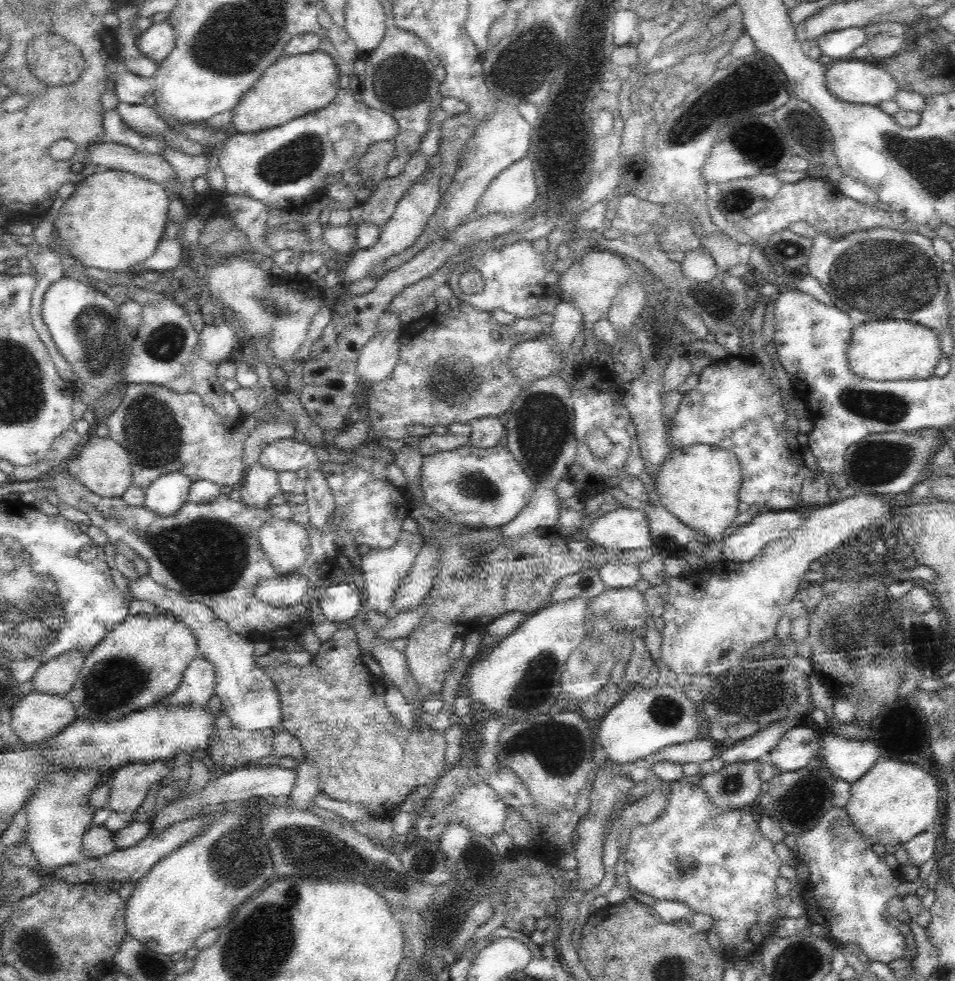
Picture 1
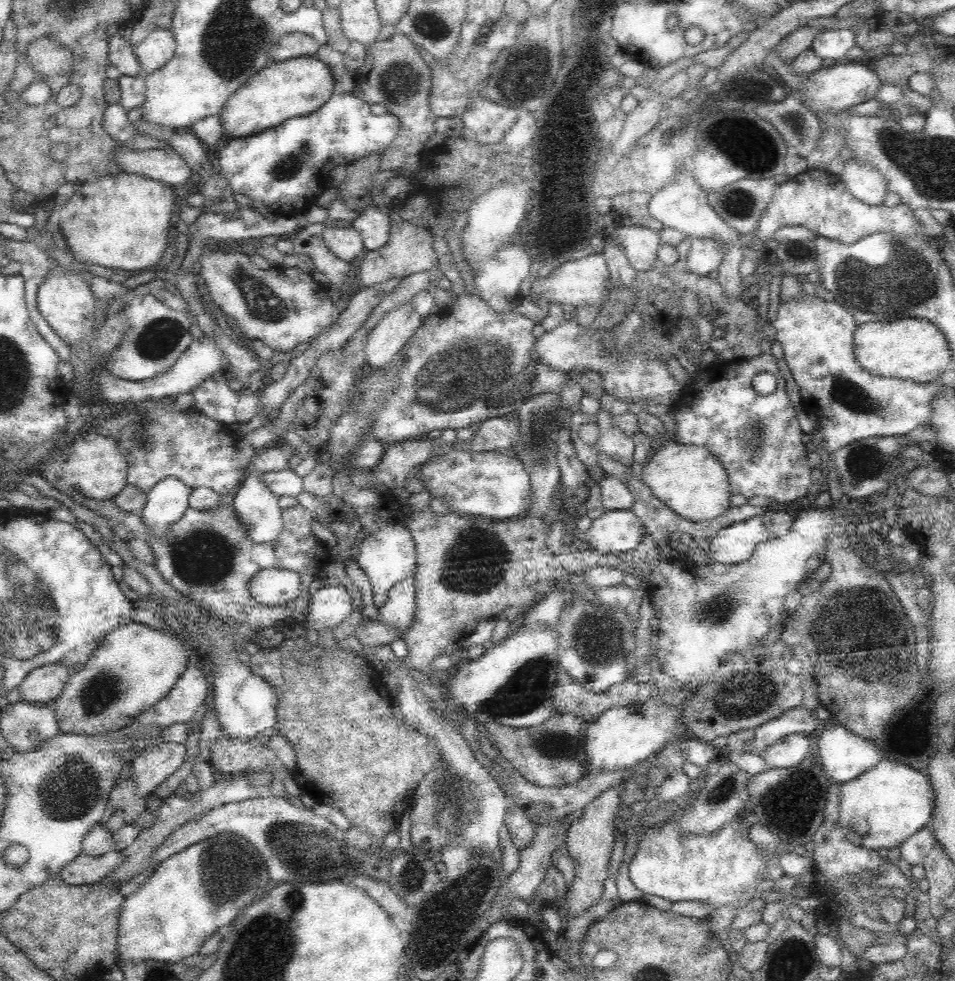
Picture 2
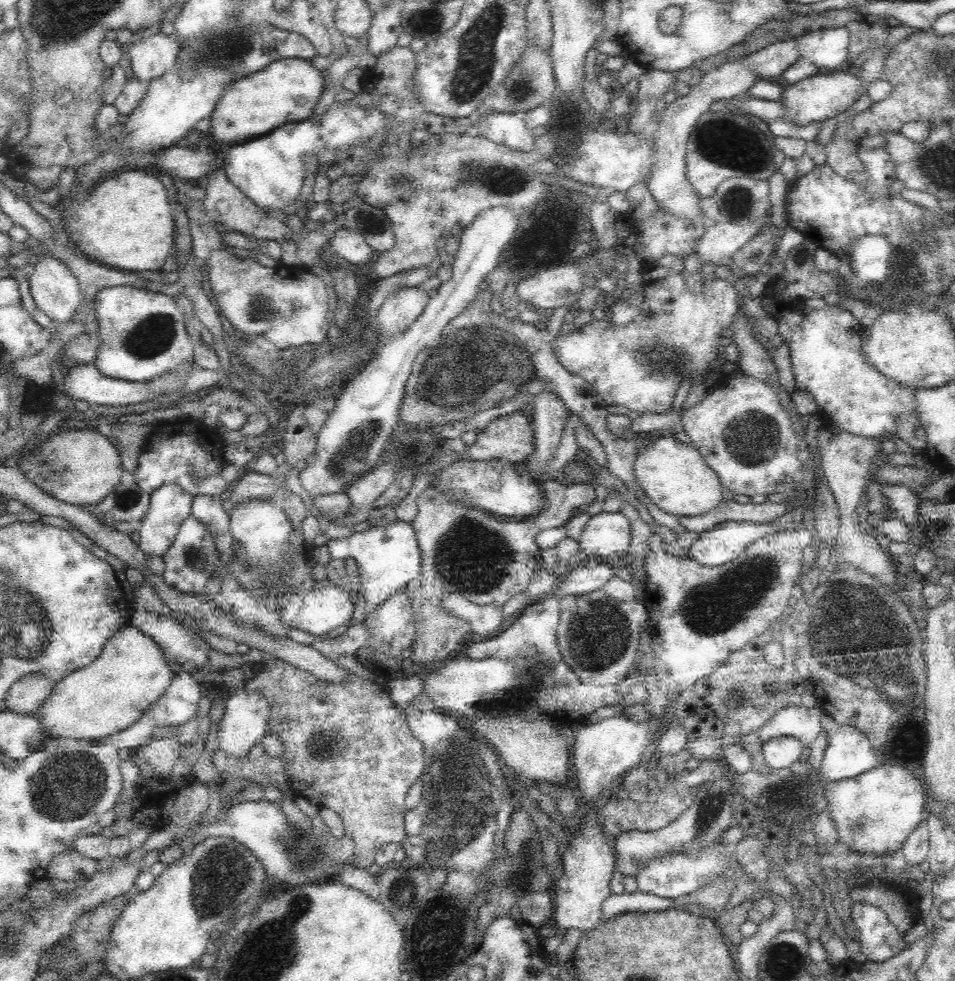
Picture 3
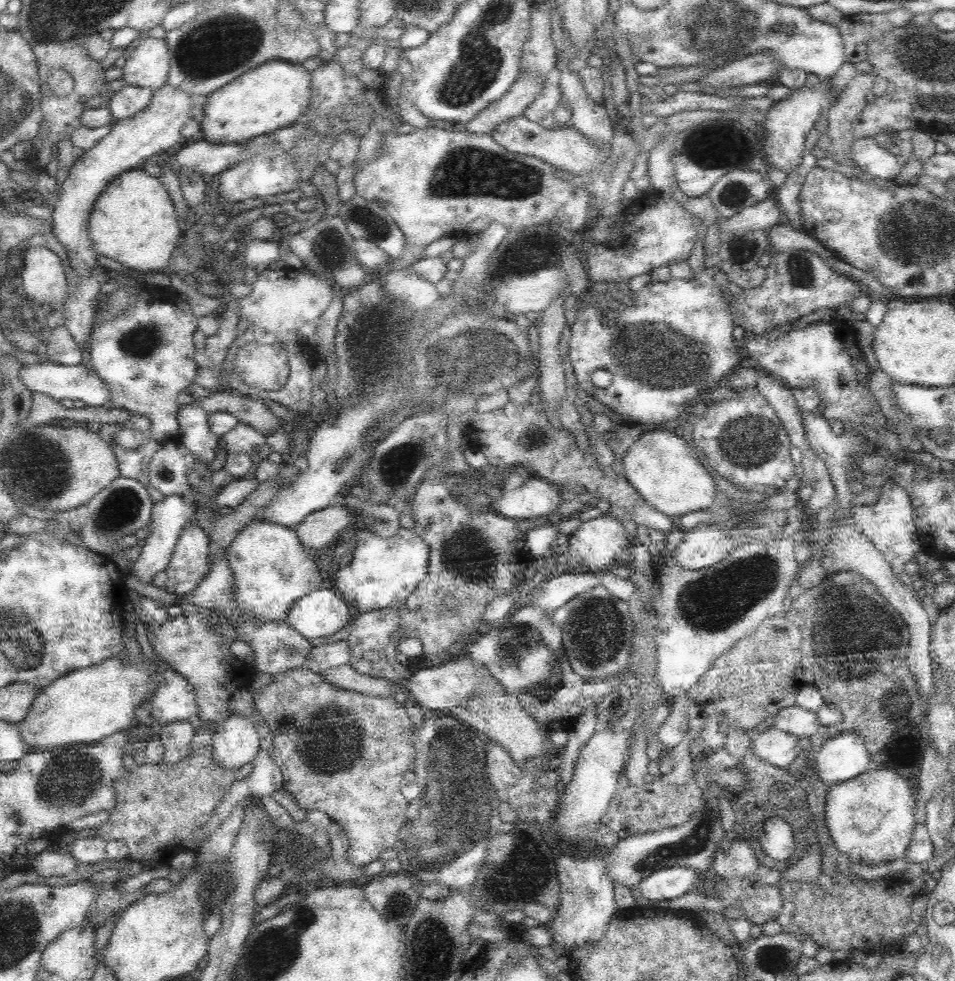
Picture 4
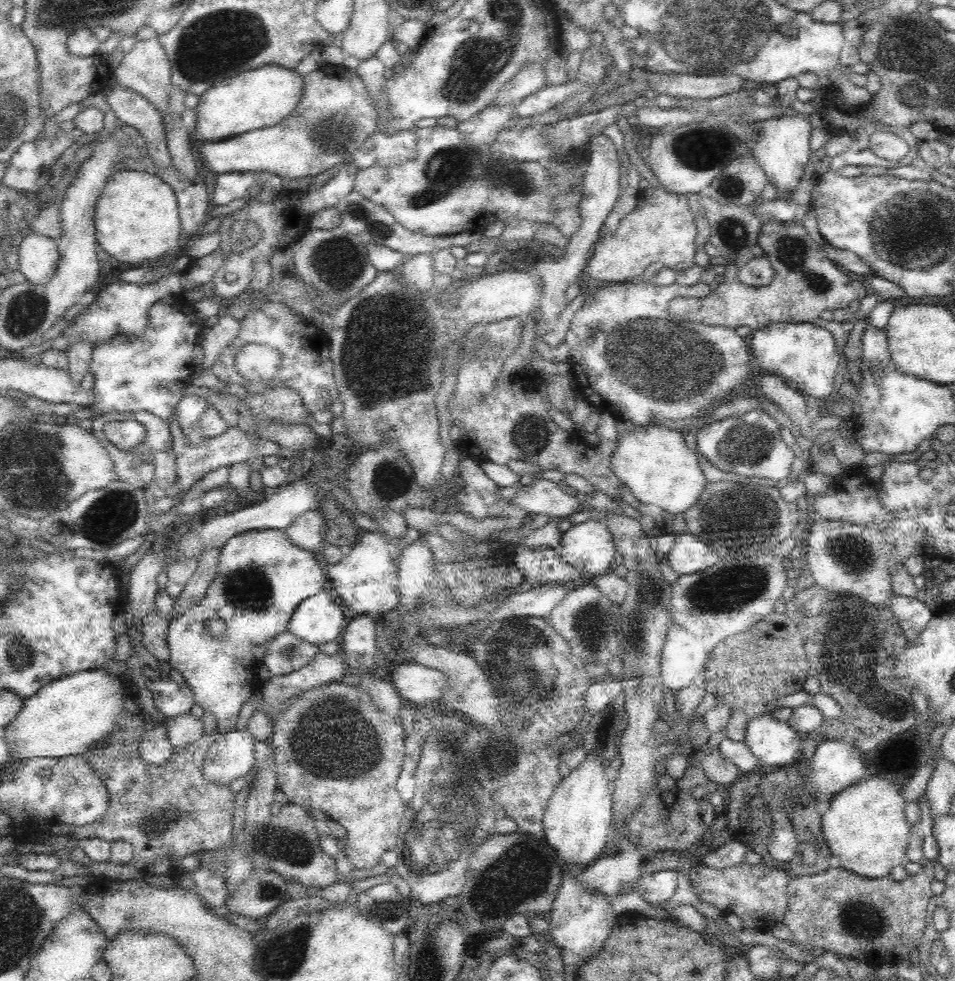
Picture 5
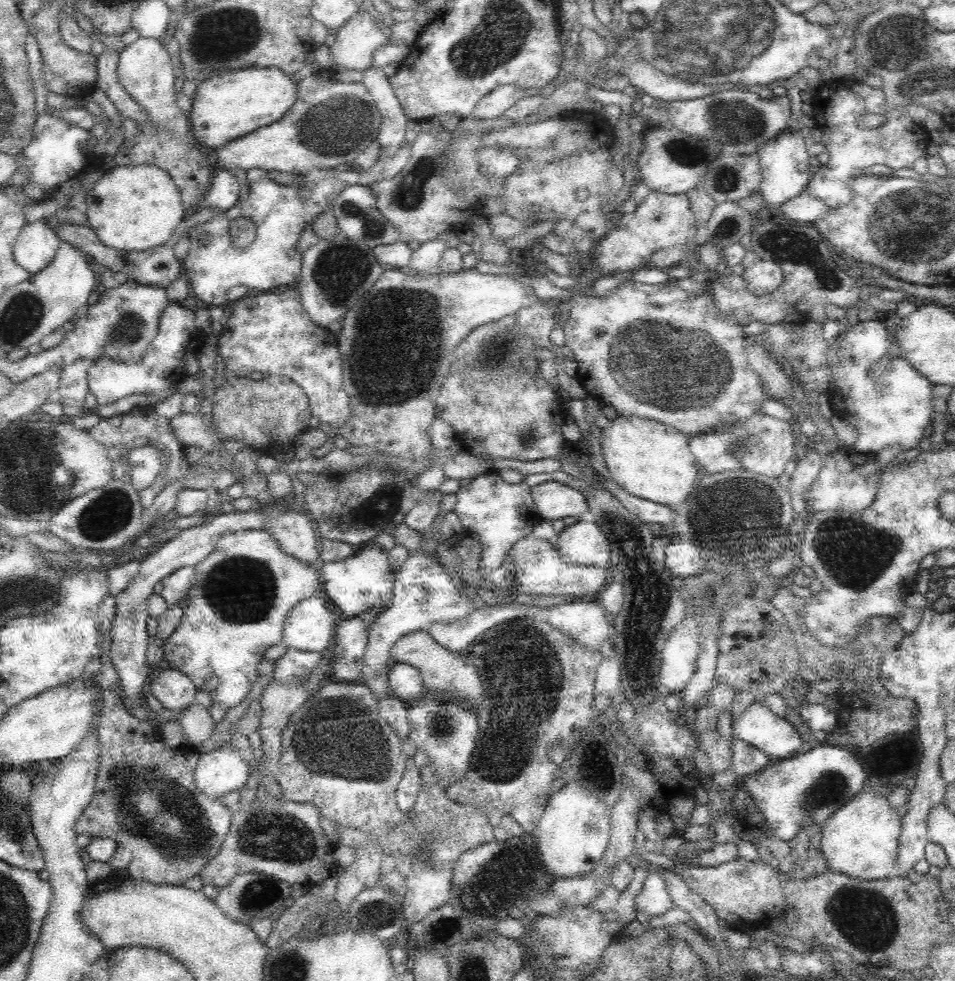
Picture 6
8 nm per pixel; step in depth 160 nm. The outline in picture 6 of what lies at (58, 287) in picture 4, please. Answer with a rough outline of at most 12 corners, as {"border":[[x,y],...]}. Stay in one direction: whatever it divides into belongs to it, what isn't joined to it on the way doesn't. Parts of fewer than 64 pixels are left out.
{"border":[[27,223],[13,256],[30,276],[62,244],[53,223]]}

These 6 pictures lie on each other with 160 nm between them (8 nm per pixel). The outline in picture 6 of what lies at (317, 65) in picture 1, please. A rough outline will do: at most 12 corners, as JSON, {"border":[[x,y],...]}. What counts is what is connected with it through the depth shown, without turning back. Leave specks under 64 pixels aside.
{"border":[[276,67],[197,84],[188,113],[218,150],[282,118],[296,88]]}

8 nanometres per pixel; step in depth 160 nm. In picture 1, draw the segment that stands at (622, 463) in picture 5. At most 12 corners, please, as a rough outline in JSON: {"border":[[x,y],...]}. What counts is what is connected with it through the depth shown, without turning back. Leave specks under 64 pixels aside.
{"border":[[710,445],[671,447],[658,502],[707,540],[737,519],[742,467]]}

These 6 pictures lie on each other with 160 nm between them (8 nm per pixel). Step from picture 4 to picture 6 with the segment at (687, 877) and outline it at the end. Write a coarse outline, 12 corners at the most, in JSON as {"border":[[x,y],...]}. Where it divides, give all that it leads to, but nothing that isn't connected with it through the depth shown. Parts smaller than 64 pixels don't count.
{"border":[[660,869],[644,879],[634,905],[650,916],[675,907]]}

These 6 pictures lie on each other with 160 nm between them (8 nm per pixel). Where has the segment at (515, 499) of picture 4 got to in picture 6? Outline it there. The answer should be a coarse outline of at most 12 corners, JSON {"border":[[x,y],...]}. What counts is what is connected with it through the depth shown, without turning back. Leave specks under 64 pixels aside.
{"border":[[548,481],[531,487],[540,519],[589,512],[585,494]]}

